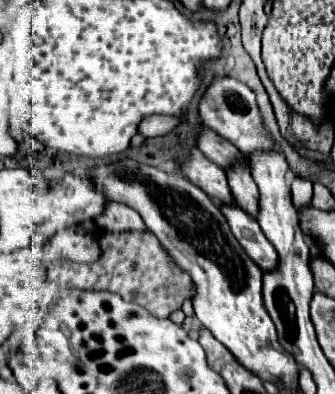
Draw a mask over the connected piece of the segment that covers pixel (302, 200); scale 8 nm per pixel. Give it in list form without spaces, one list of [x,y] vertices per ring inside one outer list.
[[[294,179],[292,183],[292,201],[294,207],[300,211],[312,205],[312,183],[306,179]]]

